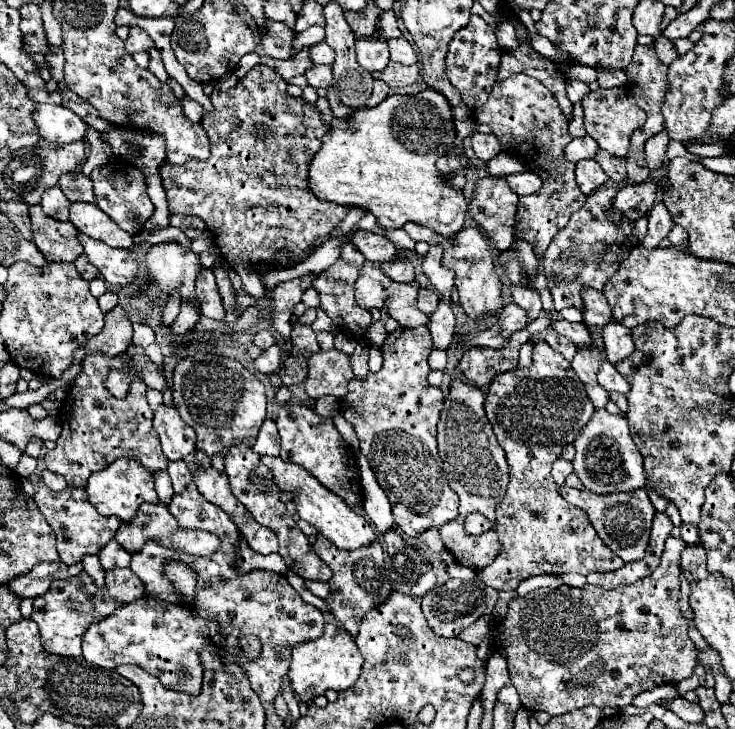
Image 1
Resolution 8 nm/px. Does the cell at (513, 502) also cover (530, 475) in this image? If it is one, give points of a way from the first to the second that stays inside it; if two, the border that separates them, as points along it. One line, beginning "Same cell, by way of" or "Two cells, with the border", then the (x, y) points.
Same cell, by way of (522, 488)

